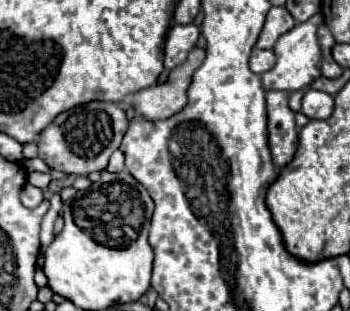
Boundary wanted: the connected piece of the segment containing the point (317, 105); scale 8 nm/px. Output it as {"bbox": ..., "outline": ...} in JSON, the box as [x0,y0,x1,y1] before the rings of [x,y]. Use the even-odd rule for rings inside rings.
{"bbox":[300,89,334,119],"outline":[[[306,89],[302,97],[302,109],[300,109],[308,119],[328,119],[334,111],[334,99],[332,95],[324,91],[314,91]]]}

